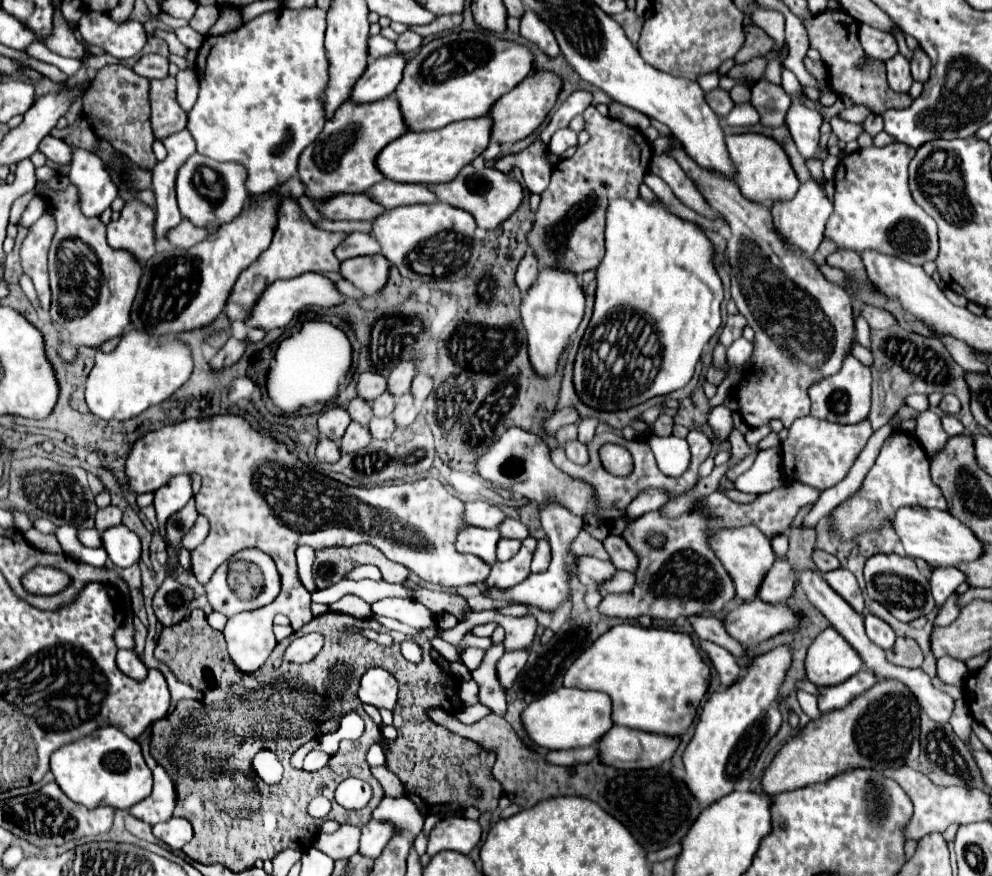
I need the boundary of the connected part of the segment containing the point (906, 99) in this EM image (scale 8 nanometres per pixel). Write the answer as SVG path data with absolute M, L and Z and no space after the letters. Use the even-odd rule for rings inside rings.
M826 10L824 14L818 14L812 20L806 20L804 26L810 36L810 48L816 48L820 52L822 62L826 64L830 72L830 88L836 94L848 96L854 104L864 104L872 108L874 114L882 114L888 108L908 108L908 104L912 104L912 96L908 92L894 92L888 86L884 62L874 60L864 64L866 54L858 44L858 28L852 16L848 16L842 10L836 10L836 12ZM858 64L864 64L864 66L858 68Z

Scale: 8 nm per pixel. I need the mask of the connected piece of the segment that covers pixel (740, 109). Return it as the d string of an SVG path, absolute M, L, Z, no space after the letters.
M738 104L726 118L728 126L754 126L760 122L758 112L754 112L752 104Z

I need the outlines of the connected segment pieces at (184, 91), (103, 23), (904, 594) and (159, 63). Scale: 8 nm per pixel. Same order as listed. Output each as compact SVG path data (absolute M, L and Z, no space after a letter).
M186 68L186 70L180 70L178 76L178 104L184 112L188 112L194 102L196 102L196 96L198 96L198 76L192 68Z
M85 12L77 23L77 29L84 41L120 60L136 56L148 40L144 24L138 20L124 20L118 24L102 12Z
M876 554L866 560L864 566L866 592L872 600L888 608L888 612L900 622L910 622L914 618L926 616L934 610L934 598L930 592L930 582L920 574L914 560L898 554Z
M144 54L132 68L144 78L166 78L168 76L168 58L160 54Z

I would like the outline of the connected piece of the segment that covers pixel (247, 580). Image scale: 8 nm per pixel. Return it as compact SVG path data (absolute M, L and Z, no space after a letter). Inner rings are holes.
M244 548L244 550L236 552L232 556L232 560L226 560L222 566L216 568L214 576L208 582L206 594L208 594L212 608L230 618L238 612L244 612L250 608L262 608L262 606L270 604L280 594L280 574L276 570L276 564L272 562L272 558L266 552L262 552L258 548ZM238 562L240 562L240 572L238 572ZM254 566L258 566L260 574L262 574L258 588L254 586L254 572L250 572L250 570L254 570Z

